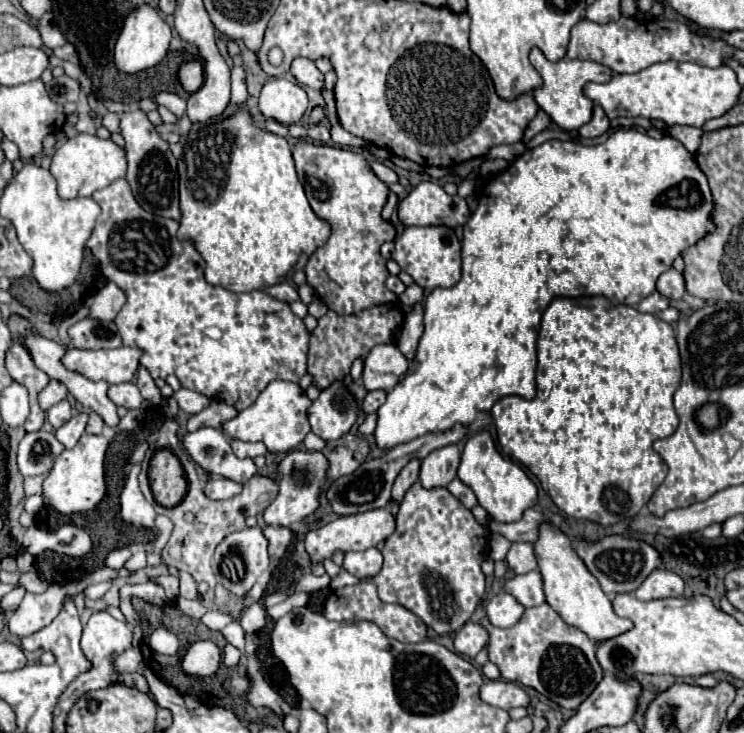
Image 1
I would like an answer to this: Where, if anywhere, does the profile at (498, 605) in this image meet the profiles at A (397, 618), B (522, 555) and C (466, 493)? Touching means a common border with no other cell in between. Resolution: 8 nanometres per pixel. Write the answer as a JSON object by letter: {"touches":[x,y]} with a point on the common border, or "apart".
{"A":"apart","B":"apart","C":"apart"}

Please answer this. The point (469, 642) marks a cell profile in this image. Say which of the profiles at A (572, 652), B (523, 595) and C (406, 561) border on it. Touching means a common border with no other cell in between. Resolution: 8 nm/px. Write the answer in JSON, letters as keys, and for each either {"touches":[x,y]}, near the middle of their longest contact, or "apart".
{"A":{"touches":[487,632]},"B":"apart","C":{"touches":[461,627]}}

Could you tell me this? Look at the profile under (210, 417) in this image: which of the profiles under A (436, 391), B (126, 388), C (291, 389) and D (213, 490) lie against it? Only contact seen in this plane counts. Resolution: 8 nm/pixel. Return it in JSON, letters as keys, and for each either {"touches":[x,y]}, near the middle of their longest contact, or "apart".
{"A":"apart","B":"apart","C":{"touches":[229,419]},"D":"apart"}

